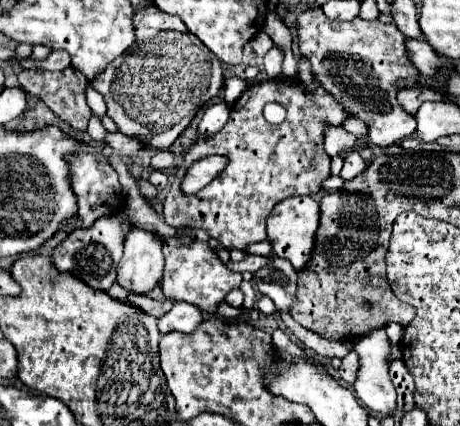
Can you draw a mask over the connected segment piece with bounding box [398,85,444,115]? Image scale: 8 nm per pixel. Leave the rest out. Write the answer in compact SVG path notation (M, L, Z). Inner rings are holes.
M418 85L418 87L412 87L412 89L402 89L398 93L398 101L400 105L408 111L408 113L416 113L418 107L424 103L424 101L442 101L444 99L444 93L434 89L434 87L424 87L424 85Z

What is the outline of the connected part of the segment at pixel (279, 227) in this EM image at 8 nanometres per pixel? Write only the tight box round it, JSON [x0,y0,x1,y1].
[268,197,320,271]

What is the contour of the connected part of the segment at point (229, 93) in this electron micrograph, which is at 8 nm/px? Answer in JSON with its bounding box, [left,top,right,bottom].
[224,77,246,105]

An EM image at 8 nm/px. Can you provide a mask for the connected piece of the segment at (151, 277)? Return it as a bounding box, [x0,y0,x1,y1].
[116,225,162,293]

